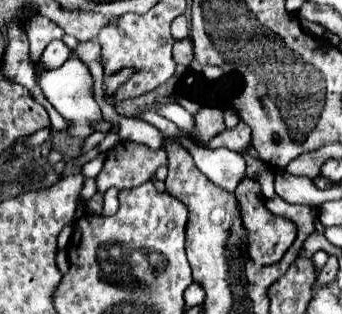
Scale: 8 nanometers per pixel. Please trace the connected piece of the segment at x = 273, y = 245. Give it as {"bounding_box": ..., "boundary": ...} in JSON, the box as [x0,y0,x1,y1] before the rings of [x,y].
{"bounding_box":[236,178,296,264],"boundary":[[[244,178],[238,184],[236,196],[240,200],[240,208],[242,208],[242,216],[244,216],[244,228],[246,228],[246,236],[248,236],[248,254],[250,254],[250,258],[256,260],[256,262],[264,262],[264,264],[278,262],[296,238],[296,224],[292,224],[292,220],[288,220],[288,218],[274,216],[264,206],[260,186],[252,178]]]}

